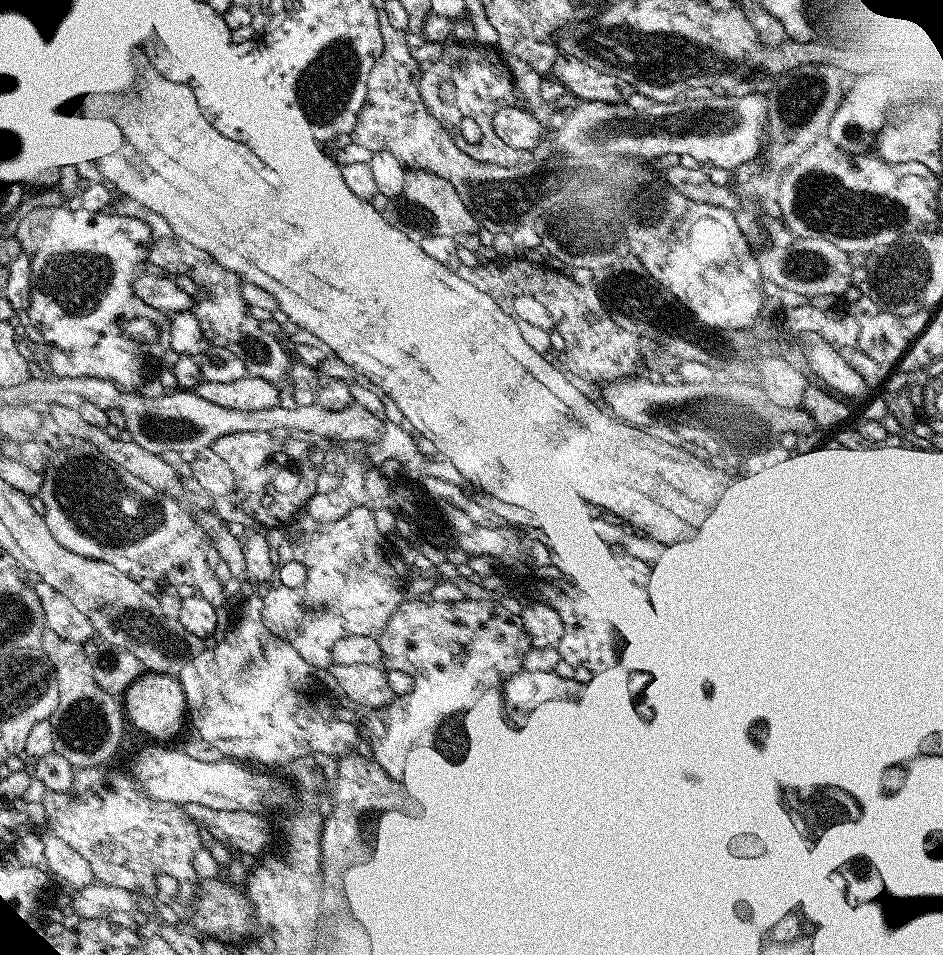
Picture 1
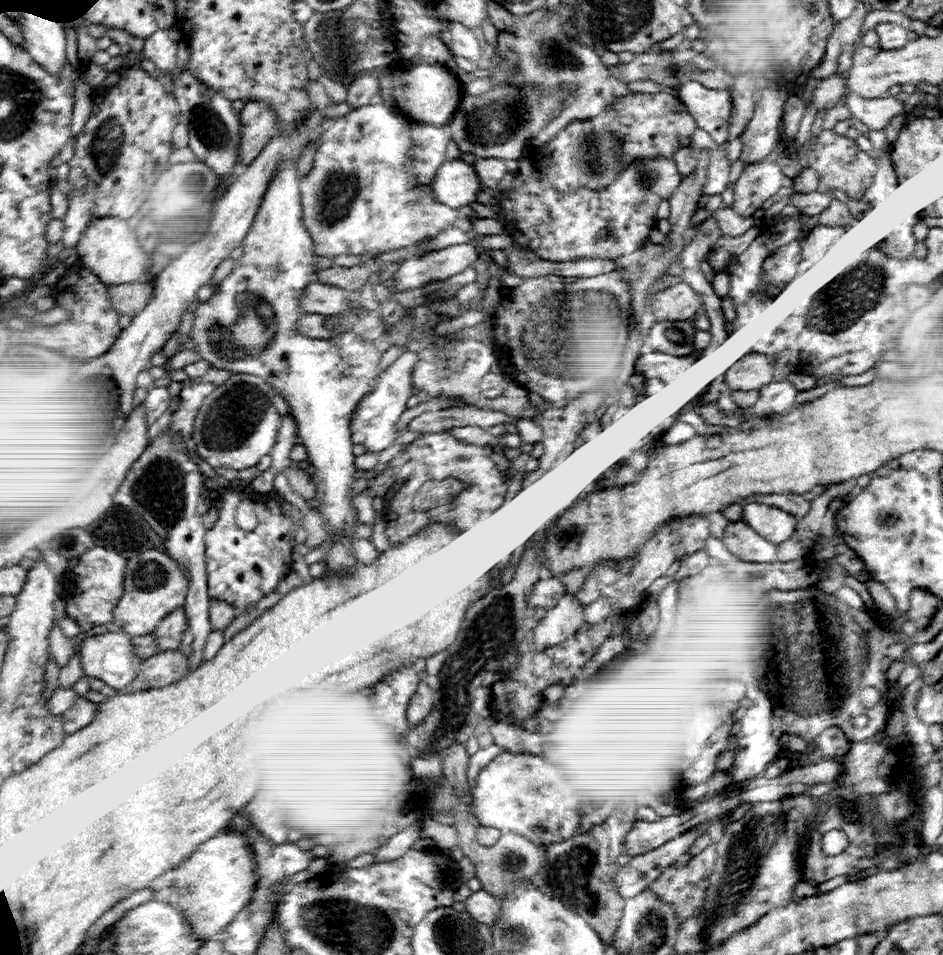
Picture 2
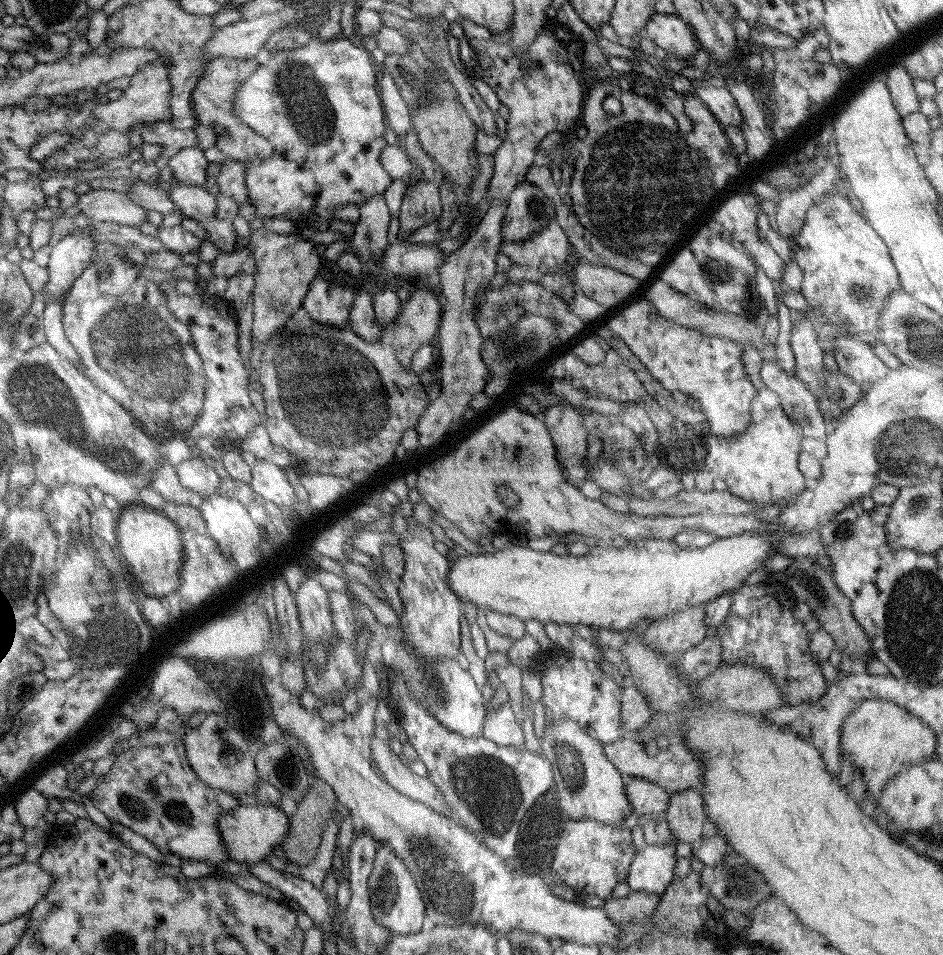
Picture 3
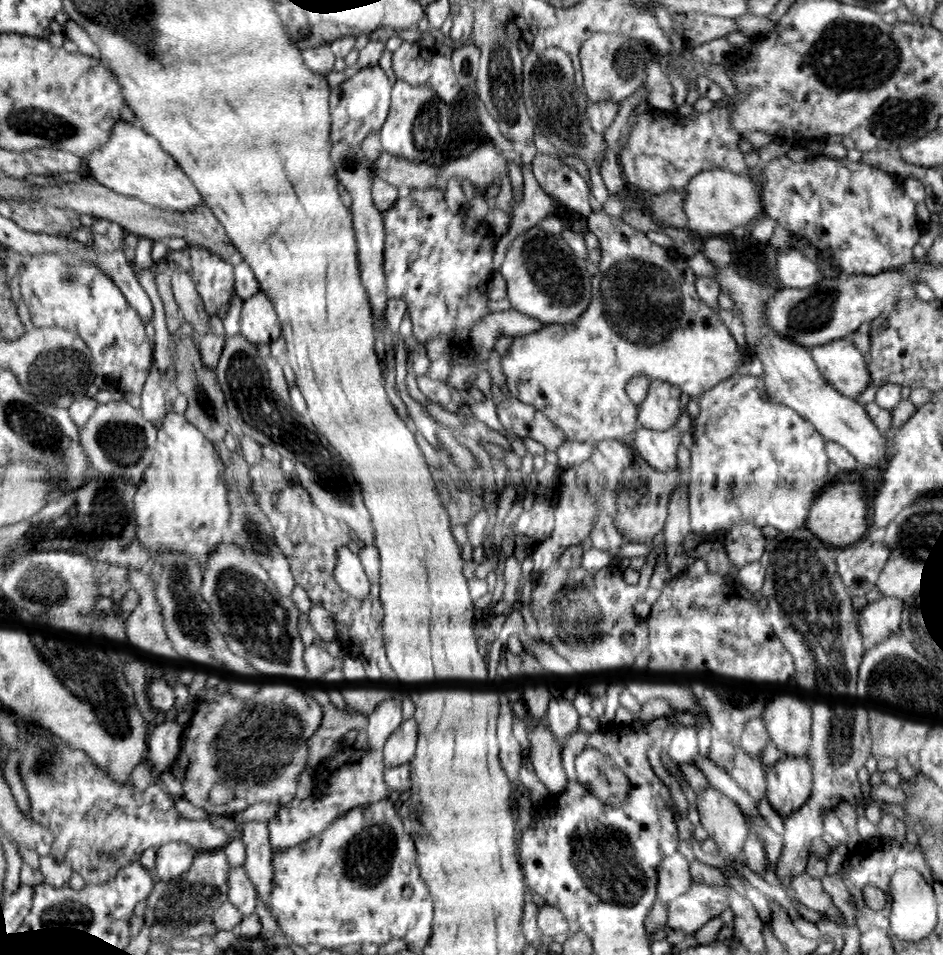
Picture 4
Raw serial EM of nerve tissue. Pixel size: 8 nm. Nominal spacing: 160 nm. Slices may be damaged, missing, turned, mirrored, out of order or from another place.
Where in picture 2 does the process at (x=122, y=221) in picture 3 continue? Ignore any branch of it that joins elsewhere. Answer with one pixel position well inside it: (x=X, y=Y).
(x=741, y=90)

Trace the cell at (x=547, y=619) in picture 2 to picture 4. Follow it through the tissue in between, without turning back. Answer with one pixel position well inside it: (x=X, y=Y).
(x=351, y=576)

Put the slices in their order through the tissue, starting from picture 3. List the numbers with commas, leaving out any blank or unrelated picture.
3, 2, 4, 1

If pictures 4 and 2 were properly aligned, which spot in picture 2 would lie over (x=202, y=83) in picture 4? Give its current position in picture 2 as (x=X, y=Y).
(x=109, y=833)

